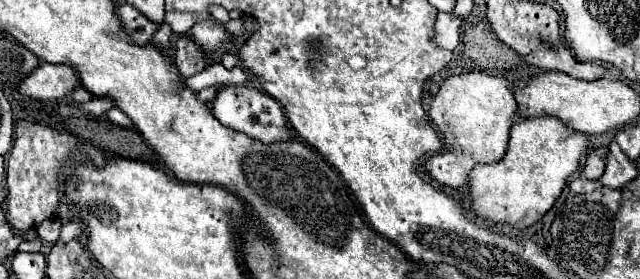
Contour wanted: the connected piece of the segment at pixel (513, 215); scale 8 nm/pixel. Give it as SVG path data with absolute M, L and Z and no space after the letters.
M538 117L516 121L510 129L506 155L494 165L474 165L468 175L468 193L476 217L494 225L510 225L524 231L540 221L560 197L566 179L578 169L582 153L588 149L588 137L564 127L556 117Z

